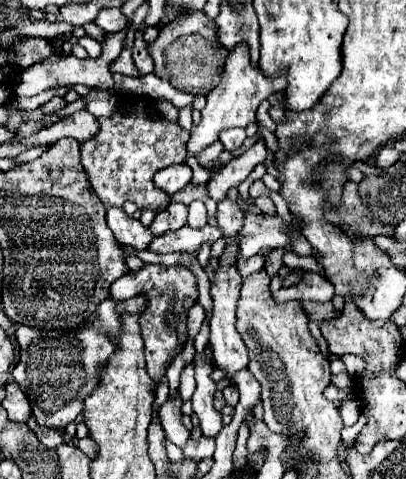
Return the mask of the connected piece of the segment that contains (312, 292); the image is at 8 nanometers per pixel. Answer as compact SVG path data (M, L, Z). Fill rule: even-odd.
M306 271L302 283L288 287L288 289L278 289L274 293L276 301L290 301L290 299L300 299L300 301L332 301L334 289L330 283L324 283L324 277L320 273Z

